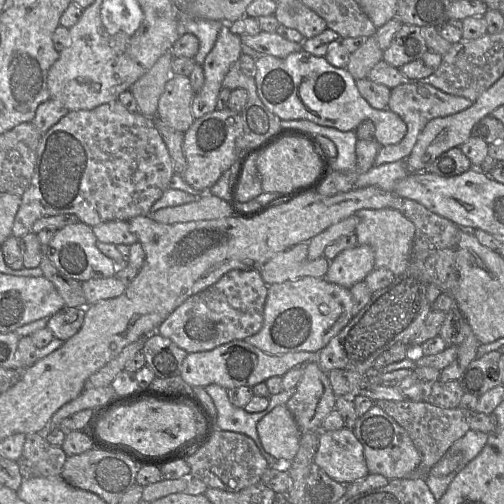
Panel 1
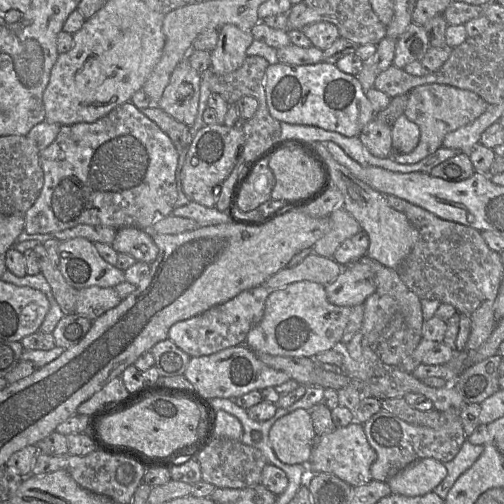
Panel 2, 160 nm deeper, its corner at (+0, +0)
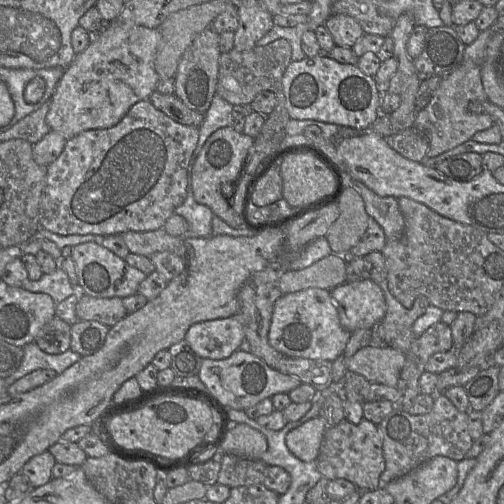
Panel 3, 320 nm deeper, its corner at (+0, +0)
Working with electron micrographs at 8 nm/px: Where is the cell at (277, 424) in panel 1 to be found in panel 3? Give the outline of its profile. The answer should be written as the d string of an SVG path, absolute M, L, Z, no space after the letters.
M322 417L312 418L286 435L286 446L299 460L316 461L326 430L327 427Z

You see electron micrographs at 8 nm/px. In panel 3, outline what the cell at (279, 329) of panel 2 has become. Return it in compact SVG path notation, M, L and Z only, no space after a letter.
M308 288L282 294L274 303L269 344L285 357L336 360L345 350L351 332L341 326L330 291Z

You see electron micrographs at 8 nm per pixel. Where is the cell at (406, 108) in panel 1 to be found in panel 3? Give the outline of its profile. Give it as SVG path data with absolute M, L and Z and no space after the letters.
M462 62L450 73L443 76L430 102L420 109L415 117L413 127L426 135L429 141L427 158L436 157L464 142L472 140L477 132L494 125L487 114L473 114L468 110L472 101L488 100L483 89L481 66L473 62Z

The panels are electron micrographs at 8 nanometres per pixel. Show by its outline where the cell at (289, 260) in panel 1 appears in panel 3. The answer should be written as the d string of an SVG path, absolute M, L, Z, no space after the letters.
M331 253L301 270L284 270L279 278L282 294L321 288L331 291L346 282L346 261Z

